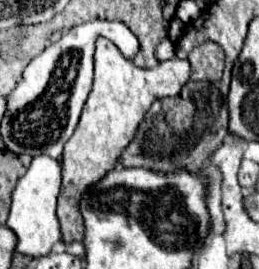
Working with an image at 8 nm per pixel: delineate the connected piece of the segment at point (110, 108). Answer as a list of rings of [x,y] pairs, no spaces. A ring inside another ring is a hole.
[[[99,38],[97,50],[95,50],[93,90],[85,102],[79,126],[63,150],[63,186],[59,194],[57,216],[61,222],[61,234],[65,244],[85,238],[83,216],[79,212],[79,202],[83,192],[89,186],[97,184],[103,176],[107,176],[115,168],[117,160],[133,140],[151,104],[157,98],[177,96],[189,80],[191,80],[189,60],[173,58],[173,60],[161,62],[157,68],[143,70],[143,68],[137,68],[131,60],[123,58],[123,54],[119,54],[113,42]]]

